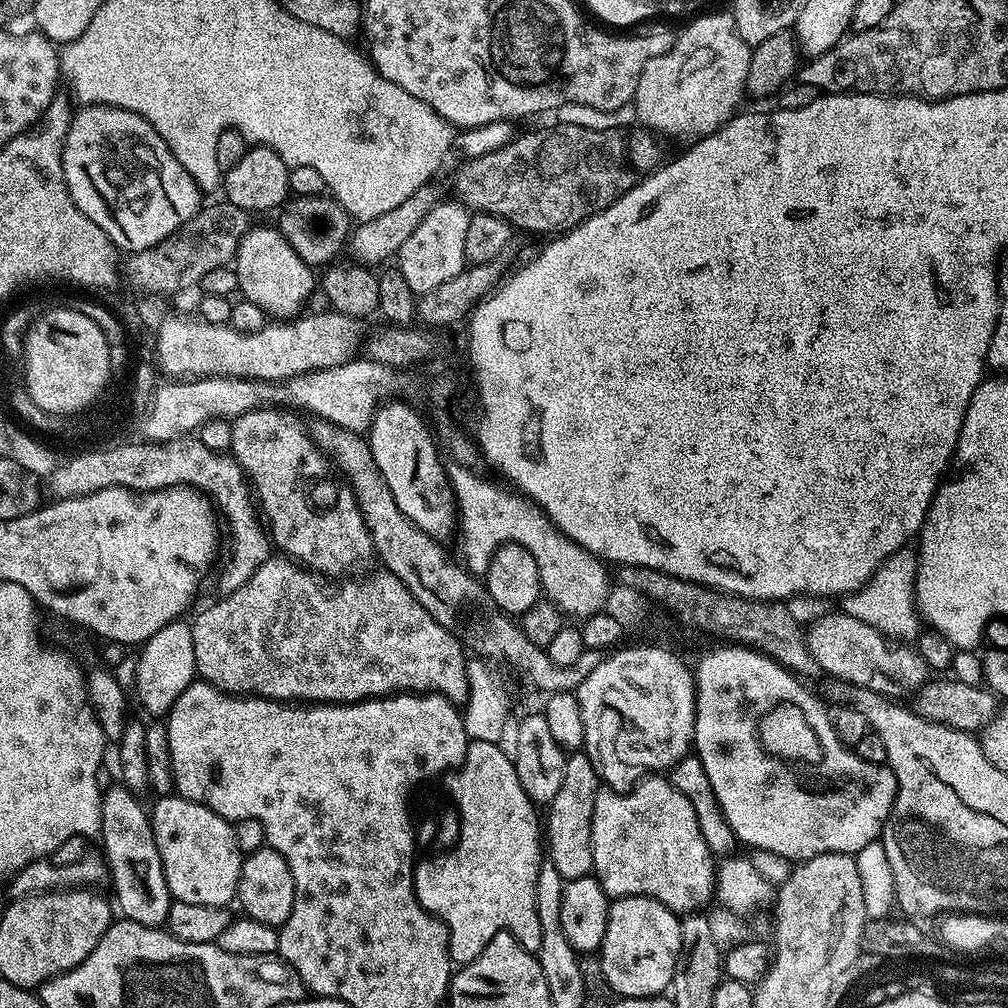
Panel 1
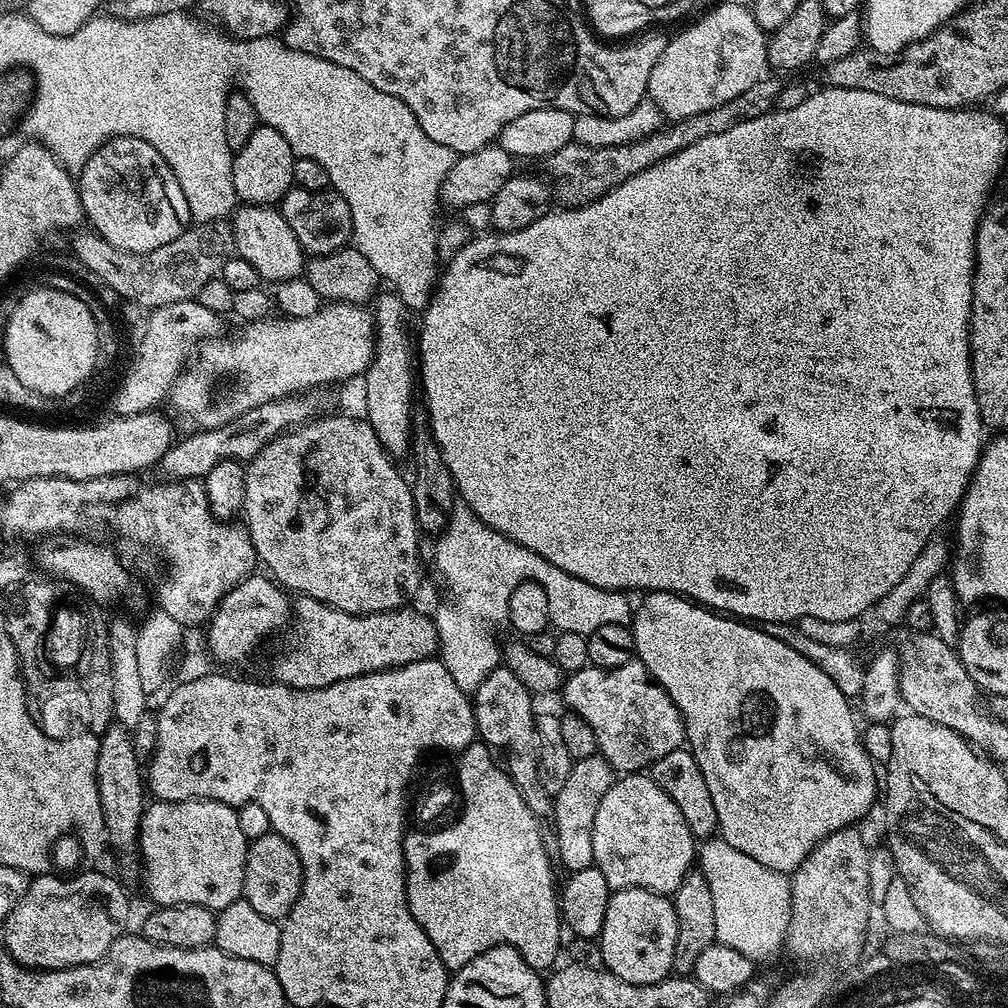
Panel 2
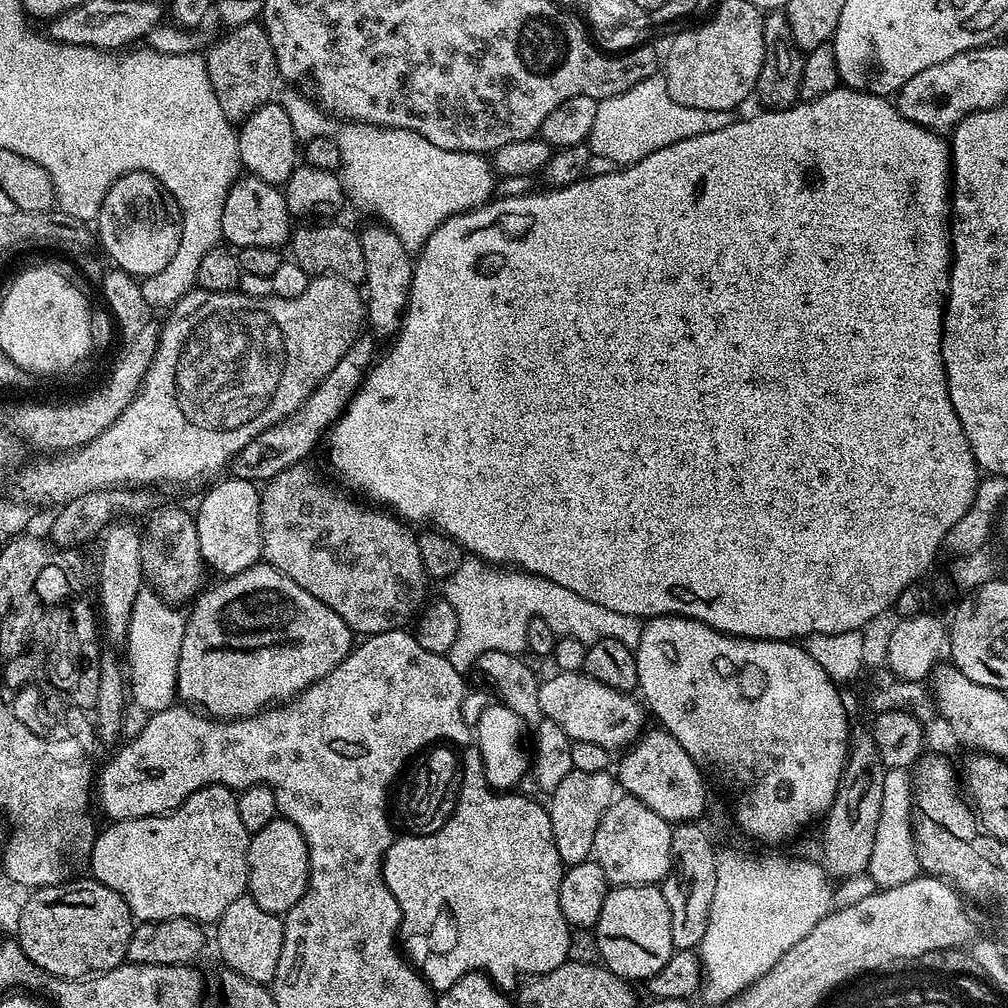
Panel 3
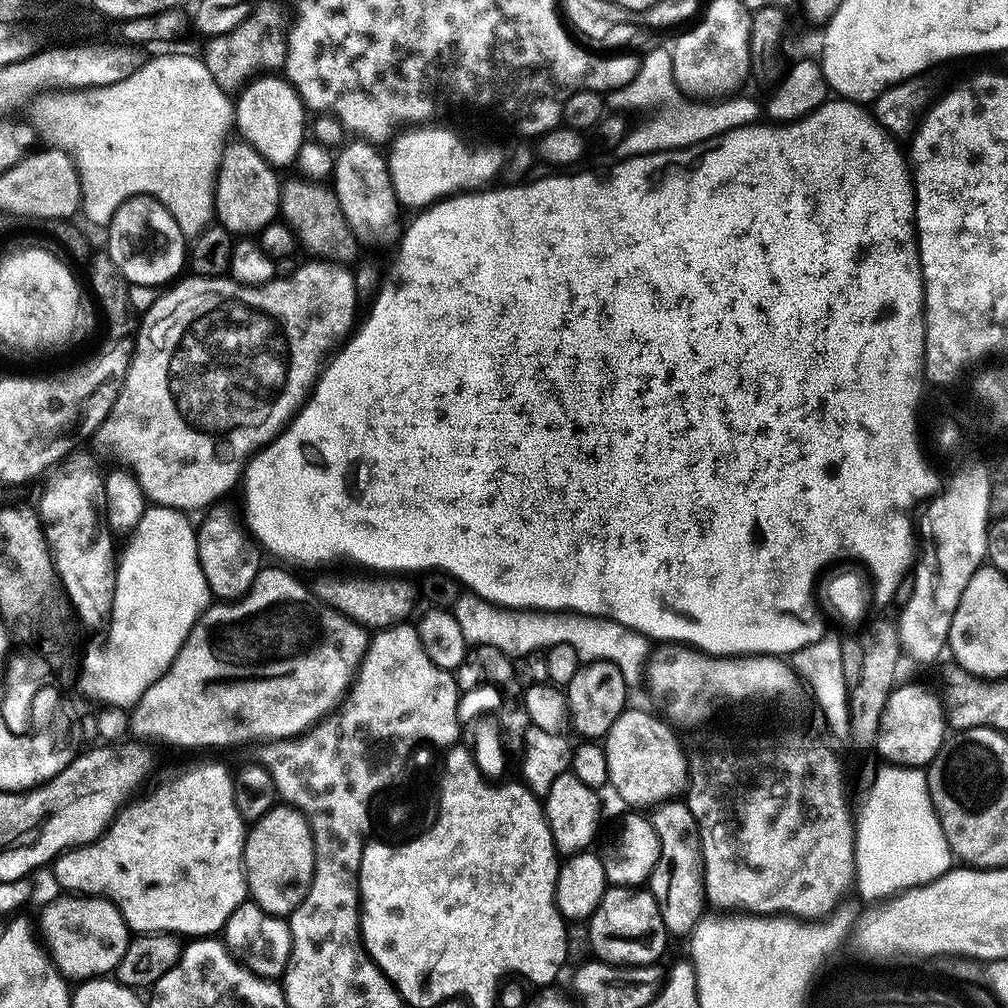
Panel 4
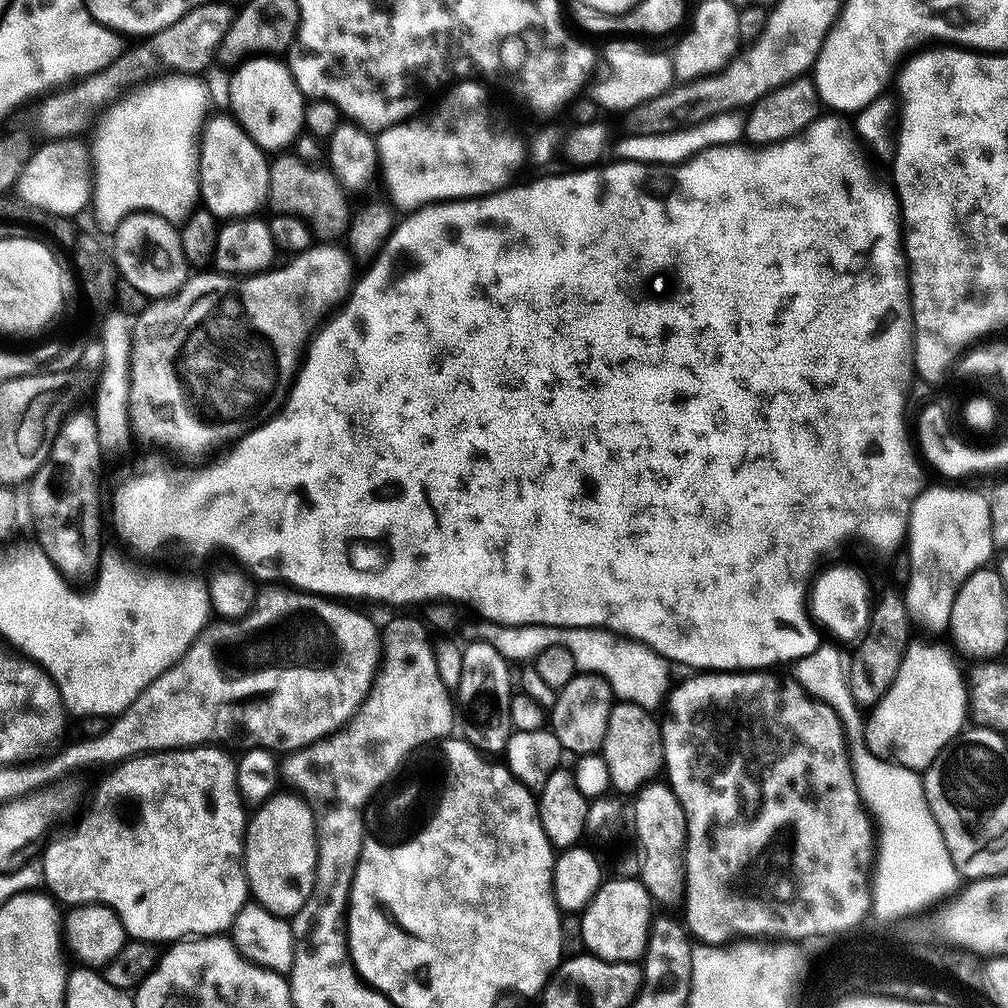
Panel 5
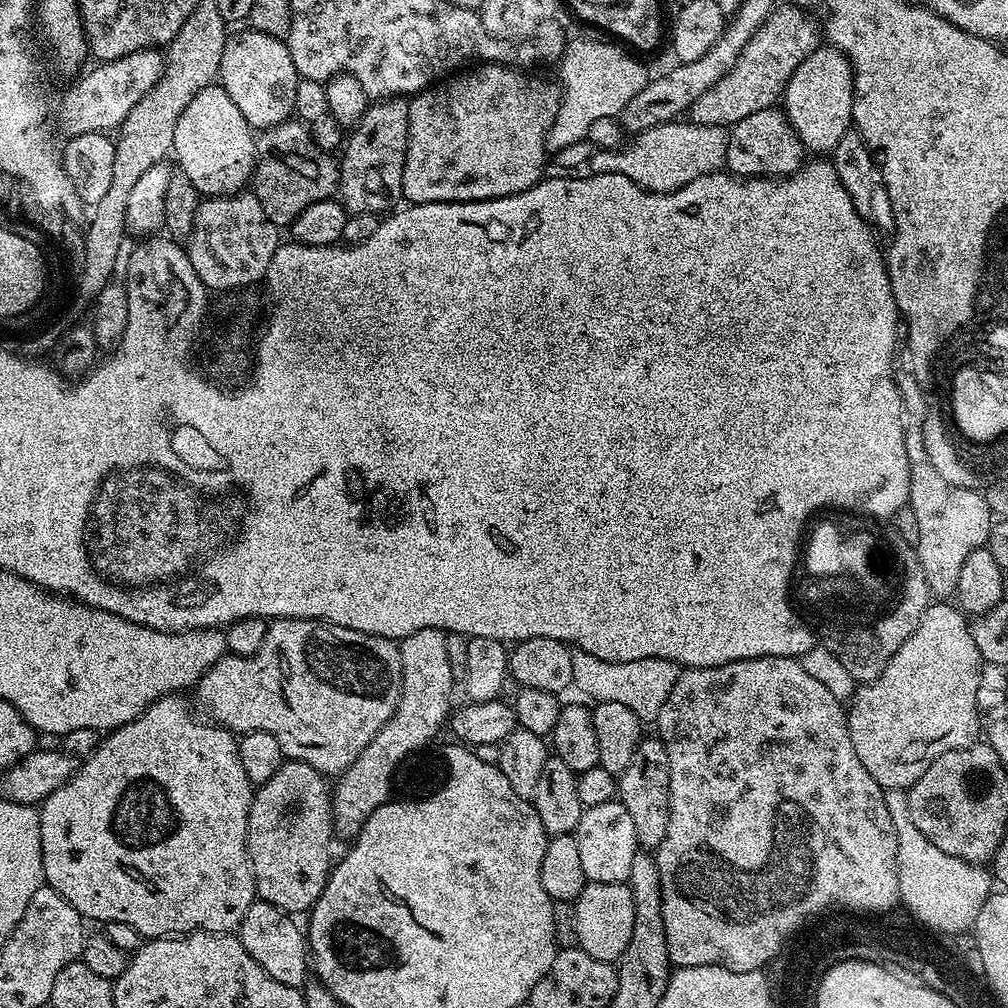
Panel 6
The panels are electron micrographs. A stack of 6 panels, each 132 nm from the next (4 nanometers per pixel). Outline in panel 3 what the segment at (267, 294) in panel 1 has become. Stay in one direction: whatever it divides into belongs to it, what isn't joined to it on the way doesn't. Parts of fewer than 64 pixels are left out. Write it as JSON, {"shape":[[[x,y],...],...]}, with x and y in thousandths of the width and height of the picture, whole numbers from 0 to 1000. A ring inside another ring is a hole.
{"shape":[[[249,173],[239,174],[230,182],[220,204],[220,235],[227,243],[235,247],[244,244],[278,246],[287,241],[291,229],[291,215],[286,213],[284,196],[275,184]]]}

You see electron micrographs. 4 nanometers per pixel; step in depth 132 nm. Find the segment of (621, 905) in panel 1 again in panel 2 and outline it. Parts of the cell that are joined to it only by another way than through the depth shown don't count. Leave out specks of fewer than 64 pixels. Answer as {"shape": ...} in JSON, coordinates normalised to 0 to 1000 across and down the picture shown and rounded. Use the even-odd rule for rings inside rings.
{"shape":[[[640,881],[608,884],[601,899],[601,915],[593,930],[598,959],[613,970],[630,976],[660,972],[668,963],[669,938],[673,935],[673,911],[662,888]]]}

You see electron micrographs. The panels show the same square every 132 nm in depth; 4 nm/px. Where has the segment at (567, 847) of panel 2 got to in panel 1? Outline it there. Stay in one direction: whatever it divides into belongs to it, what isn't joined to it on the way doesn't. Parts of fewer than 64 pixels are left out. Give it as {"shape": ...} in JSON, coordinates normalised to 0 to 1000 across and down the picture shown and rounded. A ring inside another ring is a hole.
{"shape":[[[567,748],[563,751],[560,760],[560,779],[554,784],[554,788],[542,810],[542,837],[548,843],[546,856],[554,859],[554,865],[563,875],[572,873],[584,868],[588,864],[587,859],[587,798],[591,794],[593,777],[591,778],[592,759],[582,754],[582,749]]]}

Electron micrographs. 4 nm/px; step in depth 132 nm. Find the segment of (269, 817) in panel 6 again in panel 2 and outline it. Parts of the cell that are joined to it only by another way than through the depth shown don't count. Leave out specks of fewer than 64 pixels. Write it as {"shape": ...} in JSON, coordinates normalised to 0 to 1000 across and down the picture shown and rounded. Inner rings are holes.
{"shape":[[[268,824],[247,836],[240,889],[248,895],[248,899],[252,899],[252,903],[256,903],[256,907],[275,915],[281,914],[296,895],[301,878],[300,855],[284,831]]]}

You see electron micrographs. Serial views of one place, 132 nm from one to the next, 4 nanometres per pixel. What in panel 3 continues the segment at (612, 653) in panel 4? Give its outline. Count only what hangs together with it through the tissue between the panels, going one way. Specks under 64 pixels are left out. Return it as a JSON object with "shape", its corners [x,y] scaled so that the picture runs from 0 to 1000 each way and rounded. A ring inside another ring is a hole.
{"shape":[[[463,554],[452,564],[447,564],[442,578],[439,580],[439,590],[453,610],[453,633],[442,648],[444,656],[450,665],[463,668],[471,660],[472,654],[486,645],[519,648],[522,643],[522,625],[524,618],[530,614],[541,615],[552,627],[553,632],[564,631],[573,633],[578,639],[588,639],[597,633],[609,633],[617,637],[617,641],[630,645],[635,636],[637,615],[634,611],[613,609],[613,605],[601,605],[601,601],[593,601],[593,597],[585,597],[577,593],[577,589],[569,589],[569,585],[562,585],[562,581],[554,581],[549,575],[537,571],[529,571],[526,567],[505,565],[500,562],[489,562],[475,554]]]}

